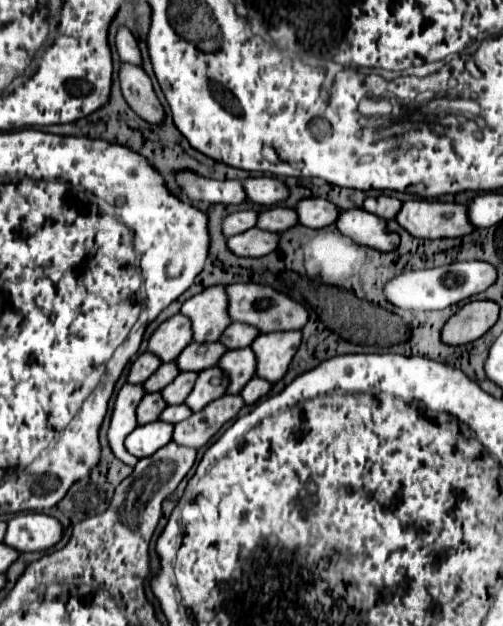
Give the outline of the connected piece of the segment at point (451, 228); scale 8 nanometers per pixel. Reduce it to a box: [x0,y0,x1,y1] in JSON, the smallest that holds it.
[395,200,473,238]

